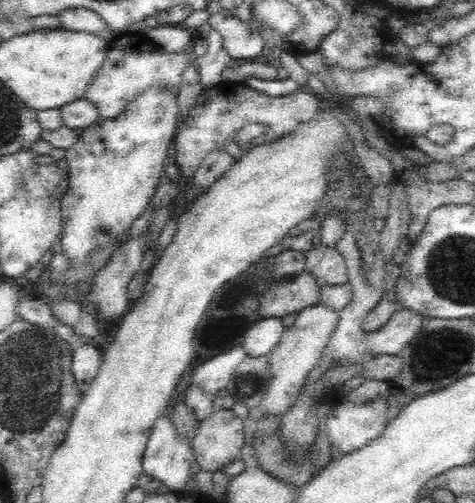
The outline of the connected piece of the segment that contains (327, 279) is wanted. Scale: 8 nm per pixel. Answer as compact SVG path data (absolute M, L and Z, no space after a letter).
M321 244L305 254L306 271L319 282L321 287L341 286L348 283L348 269L346 269L345 260L335 248Z

